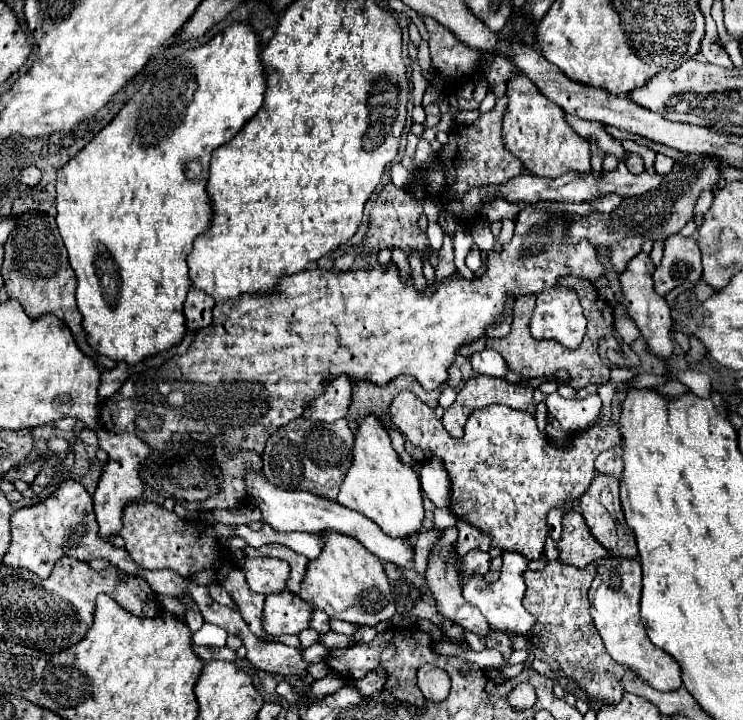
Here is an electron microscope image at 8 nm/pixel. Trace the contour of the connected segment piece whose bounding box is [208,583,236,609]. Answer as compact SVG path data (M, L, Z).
M212 583L212 585L208 585L208 589L210 589L210 595L212 595L212 599L214 601L218 601L218 603L222 603L222 605L226 605L226 607L236 607L236 603L230 599L230 595L218 585L218 583Z

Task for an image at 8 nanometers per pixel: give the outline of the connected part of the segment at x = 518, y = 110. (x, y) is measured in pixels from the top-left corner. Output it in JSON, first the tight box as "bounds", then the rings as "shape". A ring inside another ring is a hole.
{"bounds":[502,77,590,179],"shape":[[[526,77],[508,81],[508,109],[502,119],[506,149],[518,157],[532,175],[556,179],[568,171],[590,171],[590,143],[582,139],[566,121],[564,111],[550,103]]]}

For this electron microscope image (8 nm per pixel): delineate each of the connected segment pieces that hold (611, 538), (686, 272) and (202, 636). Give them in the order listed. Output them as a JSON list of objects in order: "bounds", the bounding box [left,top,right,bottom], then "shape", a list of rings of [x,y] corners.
[{"bounds":[580,475,638,559],"shape":[[[596,475],[594,481],[590,483],[588,491],[580,497],[580,513],[586,519],[586,525],[590,527],[590,533],[594,535],[594,539],[610,551],[610,557],[614,557],[614,559],[620,559],[620,557],[638,559],[638,547],[636,547],[634,533],[624,521],[618,485],[620,485],[620,481],[610,477],[610,475]]]},{"bounds":[654,233,702,293],"shape":[[[680,233],[670,235],[664,241],[662,263],[654,271],[654,289],[668,293],[676,285],[690,281],[696,283],[702,277],[700,247],[694,237],[682,237]]]},{"bounds":[192,623,228,647],"shape":[[[204,623],[202,629],[192,635],[192,643],[206,645],[206,647],[224,647],[226,637],[228,637],[228,633],[222,627],[212,625],[212,623]]]}]

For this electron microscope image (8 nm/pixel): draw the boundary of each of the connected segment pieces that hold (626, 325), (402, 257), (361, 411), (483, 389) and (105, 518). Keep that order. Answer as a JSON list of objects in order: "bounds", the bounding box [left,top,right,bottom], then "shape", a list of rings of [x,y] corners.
[{"bounds":[614,305,640,345],"shape":[[[617,305],[614,309],[615,329],[620,333],[622,341],[630,345],[636,337],[640,337],[640,331],[638,331],[636,325],[626,317],[626,313],[624,313],[622,309],[624,309],[622,305]]]},{"bounds":[391,249,411,279],"shape":[[[393,249],[391,253],[392,262],[395,263],[395,265],[399,269],[402,278],[406,279],[408,275],[411,273],[411,268],[407,256],[400,249]]]},{"bounds":[348,375,440,431],"shape":[[[400,375],[398,379],[394,379],[390,385],[386,387],[378,387],[366,381],[356,381],[354,385],[354,393],[352,393],[352,403],[350,403],[350,417],[348,417],[348,425],[354,431],[358,427],[358,423],[368,417],[374,415],[376,419],[382,421],[382,425],[388,425],[388,407],[392,403],[392,399],[400,393],[400,391],[412,391],[416,393],[426,405],[430,405],[432,409],[438,407],[438,397],[440,397],[440,389],[436,391],[424,391],[422,385],[410,377],[410,375]]]},{"bounds":[442,375,536,439],"shape":[[[478,375],[478,377],[472,377],[464,383],[464,387],[458,391],[458,397],[454,401],[454,405],[450,409],[446,409],[444,417],[442,417],[442,423],[446,427],[446,431],[454,437],[454,439],[460,439],[464,435],[464,423],[466,419],[470,417],[472,411],[476,409],[482,409],[482,407],[488,407],[488,405],[506,405],[506,407],[512,407],[512,409],[522,409],[522,411],[530,411],[532,415],[536,413],[536,401],[534,401],[534,389],[530,387],[516,387],[512,383],[506,383],[504,379],[494,379],[494,377],[486,377],[486,375]]]},{"bounds":[92,429,150,537],"shape":[[[98,429],[98,439],[100,439],[100,449],[108,453],[108,463],[104,465],[104,473],[100,477],[98,489],[92,499],[94,499],[96,519],[100,525],[100,535],[114,537],[122,527],[122,509],[128,505],[128,501],[138,499],[144,491],[144,483],[140,479],[140,467],[150,455],[150,447],[140,439],[136,439],[136,435],[130,433],[112,435],[106,429]]]}]

